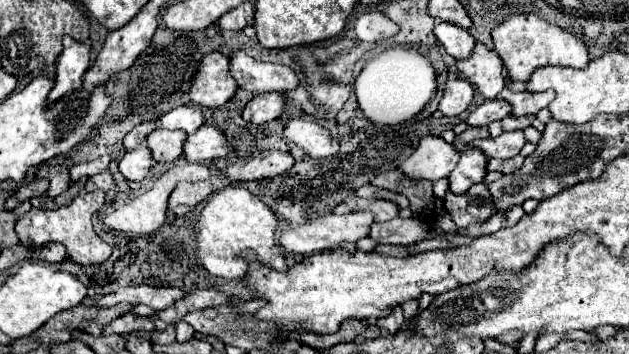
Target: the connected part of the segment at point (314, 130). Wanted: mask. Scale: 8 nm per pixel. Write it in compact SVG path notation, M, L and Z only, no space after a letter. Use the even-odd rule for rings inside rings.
M301 118L289 120L285 126L285 138L291 140L301 150L305 150L311 158L329 158L339 152L339 148L333 148L329 130L325 130L317 122L309 122Z

